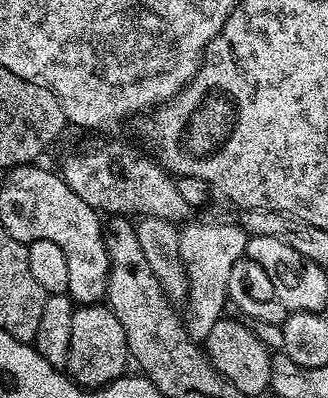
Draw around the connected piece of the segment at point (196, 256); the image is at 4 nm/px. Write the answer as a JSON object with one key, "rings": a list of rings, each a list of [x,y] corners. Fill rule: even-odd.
{"rings":[[[203,220],[200,224],[187,222],[182,225],[179,233],[179,253],[183,259],[183,268],[187,271],[187,294],[185,305],[187,304],[187,320],[185,316],[185,327],[196,341],[206,341],[209,330],[224,315],[223,307],[228,307],[227,287],[229,286],[229,270],[238,260],[244,259],[249,239],[247,231],[242,223],[230,224],[227,220]]]}

